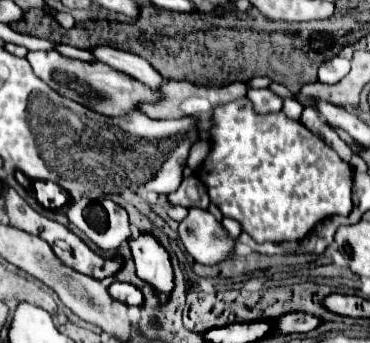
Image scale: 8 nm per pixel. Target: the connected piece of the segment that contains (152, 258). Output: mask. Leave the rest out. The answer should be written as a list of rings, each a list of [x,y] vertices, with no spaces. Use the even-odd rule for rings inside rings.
[[[149,233],[129,239],[129,247],[137,265],[137,277],[151,283],[161,297],[173,291],[173,269],[165,247]]]

